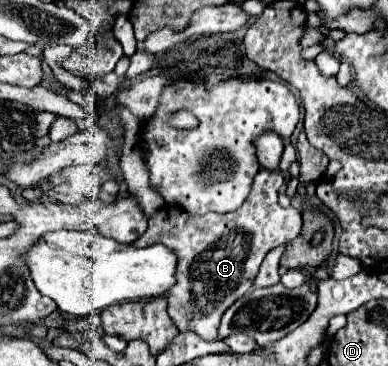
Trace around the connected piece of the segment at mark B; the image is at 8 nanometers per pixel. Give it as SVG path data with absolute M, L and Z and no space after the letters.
M260 170L252 182L250 196L240 210L192 216L178 206L164 206L150 216L146 232L134 242L134 246L164 244L176 250L178 282L168 292L168 314L178 330L194 330L208 342L216 340L216 330L224 310L252 288L264 256L272 248L282 246L300 234L300 212L278 204L278 190L282 184L284 176L280 170Z

